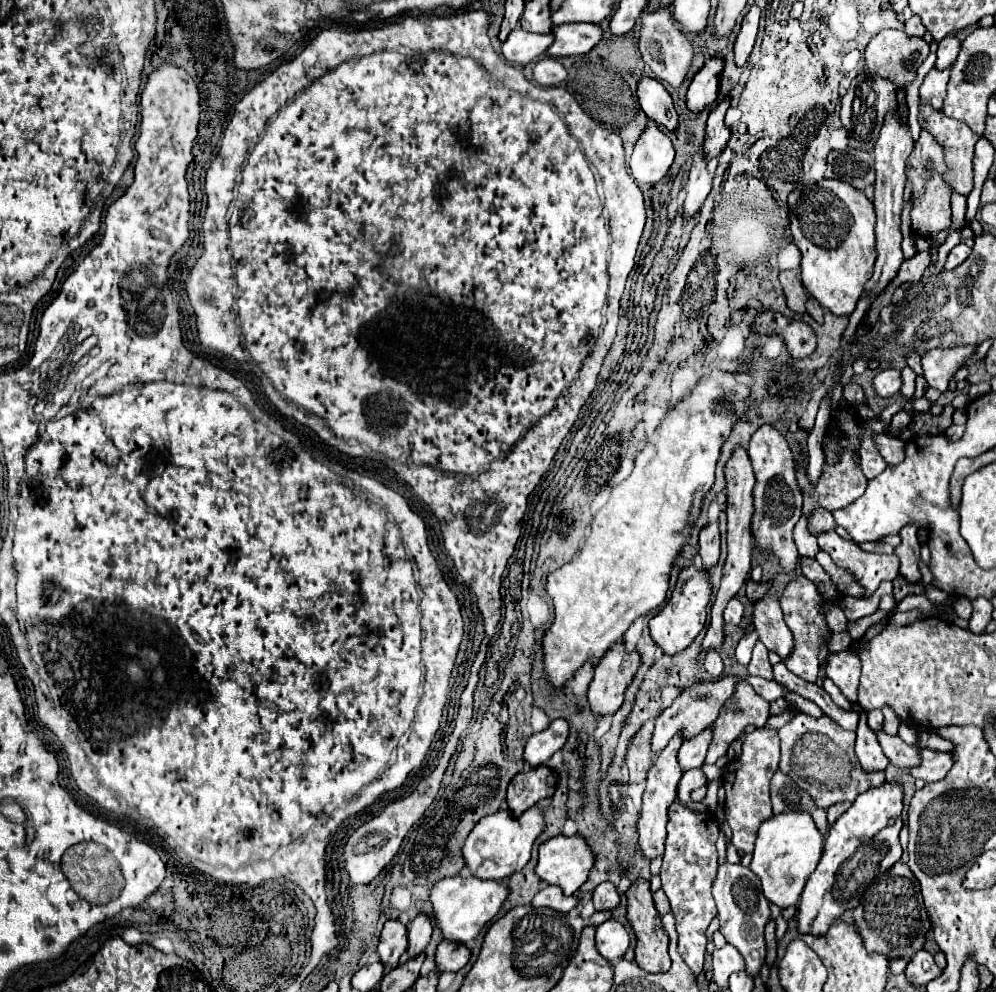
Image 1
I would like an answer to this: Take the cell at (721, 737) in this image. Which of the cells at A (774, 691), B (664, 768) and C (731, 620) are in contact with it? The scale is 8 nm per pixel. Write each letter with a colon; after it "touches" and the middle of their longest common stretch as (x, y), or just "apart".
A: touches (756, 691)
B: apart
C: apart

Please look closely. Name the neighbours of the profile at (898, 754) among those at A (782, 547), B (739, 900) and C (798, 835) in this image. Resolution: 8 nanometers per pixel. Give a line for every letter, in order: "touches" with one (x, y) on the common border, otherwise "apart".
A: apart
B: apart
C: apart

